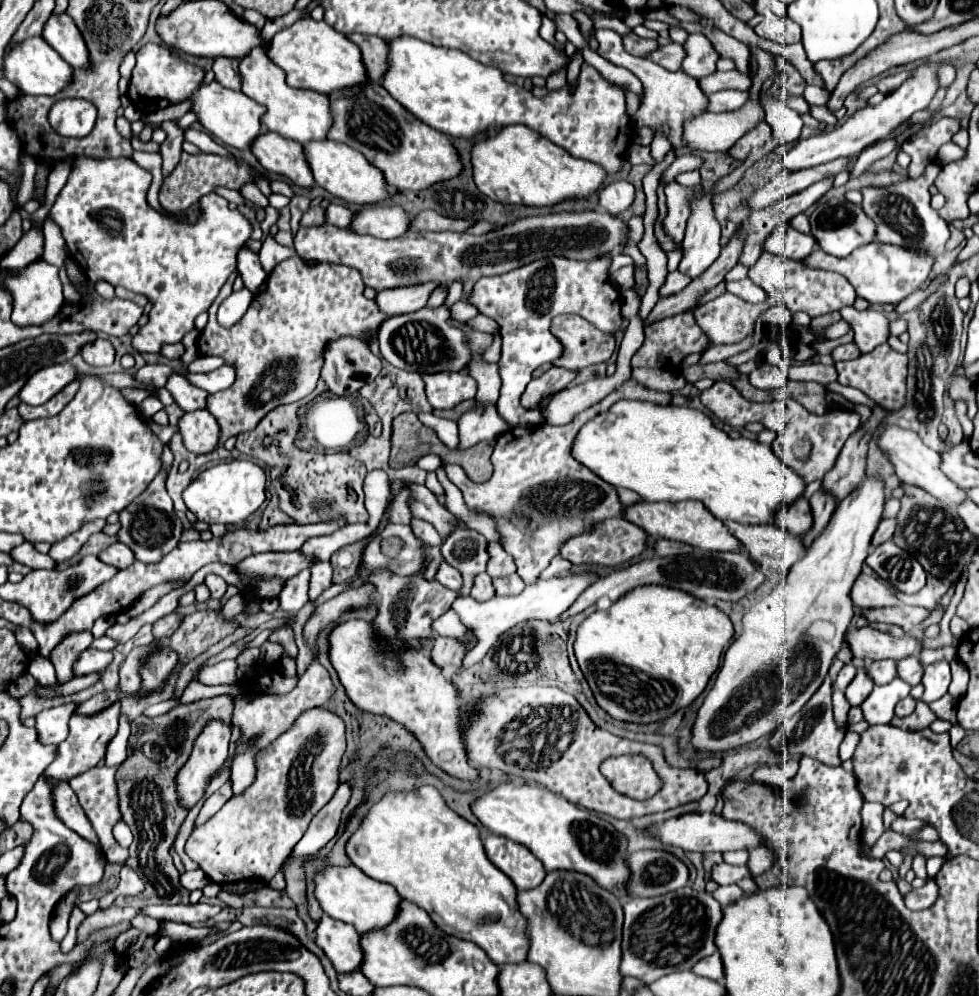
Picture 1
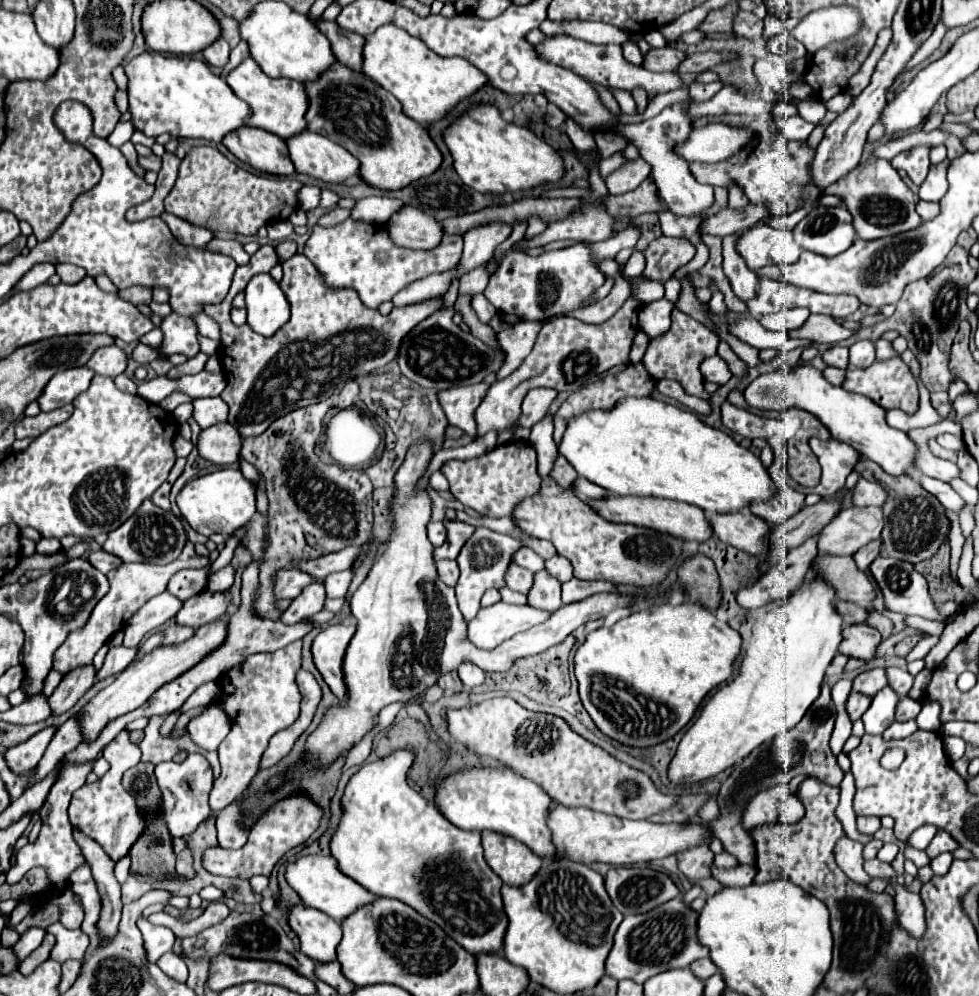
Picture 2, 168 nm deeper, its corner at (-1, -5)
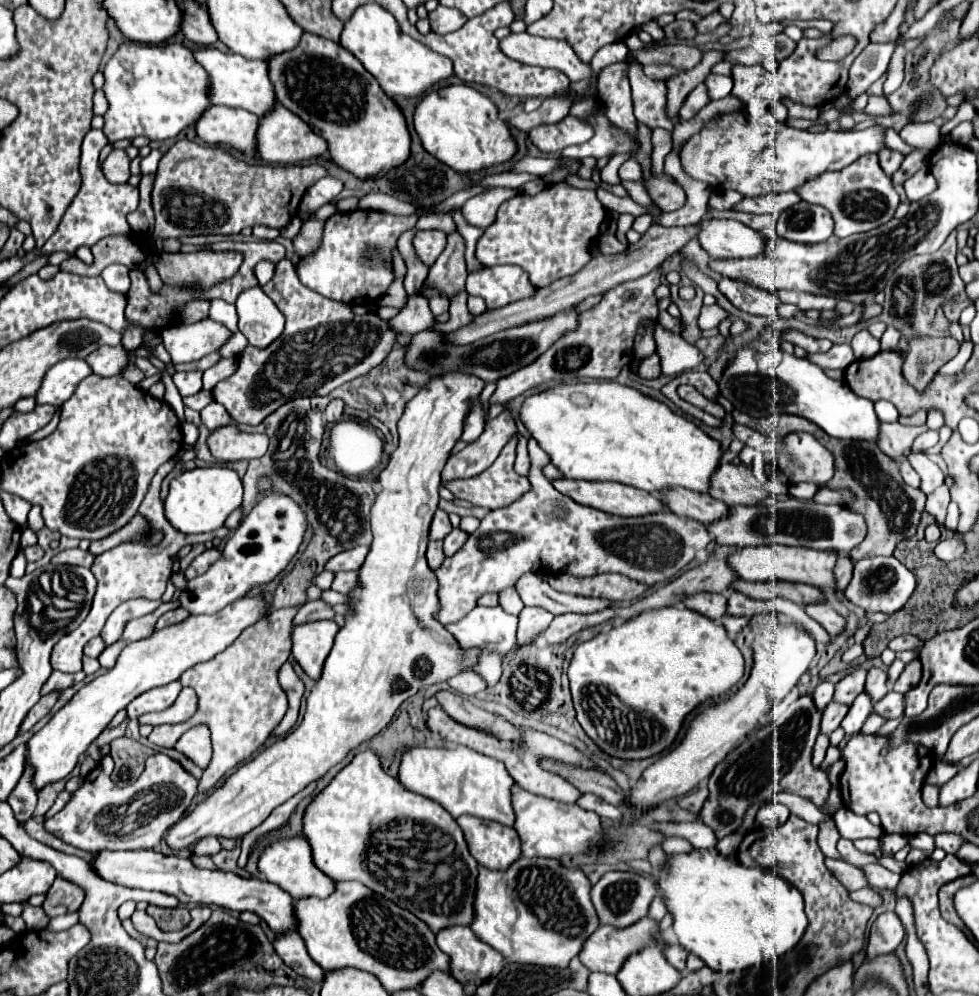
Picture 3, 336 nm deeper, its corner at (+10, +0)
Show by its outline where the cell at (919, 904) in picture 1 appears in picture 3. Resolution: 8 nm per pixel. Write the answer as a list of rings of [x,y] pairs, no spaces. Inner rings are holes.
[[[883,912],[873,922],[869,932],[869,946],[867,946],[867,960],[873,960],[881,954],[891,954],[901,940],[905,938],[903,924],[895,912]]]

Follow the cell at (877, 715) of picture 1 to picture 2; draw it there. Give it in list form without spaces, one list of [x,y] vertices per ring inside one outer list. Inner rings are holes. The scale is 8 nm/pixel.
[[[890,687],[880,689],[872,697],[868,711],[862,715],[862,723],[866,727],[866,733],[870,733],[870,735],[884,733],[884,729],[894,721],[894,707],[898,701],[900,701],[900,697]]]

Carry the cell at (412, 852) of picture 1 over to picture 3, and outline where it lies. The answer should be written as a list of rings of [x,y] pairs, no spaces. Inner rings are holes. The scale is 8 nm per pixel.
[[[359,752],[307,806],[303,832],[313,848],[313,862],[331,880],[357,880],[373,892],[393,900],[397,906],[413,912],[435,934],[451,926],[471,926],[475,918],[477,860],[471,858],[463,830],[437,802],[409,792],[399,780],[391,778],[375,752]]]

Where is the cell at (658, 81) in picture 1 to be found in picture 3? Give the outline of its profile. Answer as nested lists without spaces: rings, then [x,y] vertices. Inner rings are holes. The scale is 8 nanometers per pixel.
[[[521,32],[521,34],[509,34],[507,38],[503,38],[501,50],[509,58],[523,64],[563,70],[571,82],[589,80],[593,76],[591,64],[583,62],[565,40],[541,38],[529,32]]]

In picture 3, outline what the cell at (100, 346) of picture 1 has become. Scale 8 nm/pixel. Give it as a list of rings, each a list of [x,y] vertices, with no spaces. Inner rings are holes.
[[[101,346],[89,354],[87,364],[99,376],[115,376],[127,364],[127,352],[123,346]]]

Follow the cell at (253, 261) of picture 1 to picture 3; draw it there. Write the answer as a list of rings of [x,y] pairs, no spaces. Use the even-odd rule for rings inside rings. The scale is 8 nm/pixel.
[[[261,286],[247,288],[237,298],[239,330],[251,346],[265,348],[273,342],[285,324],[285,316]]]

